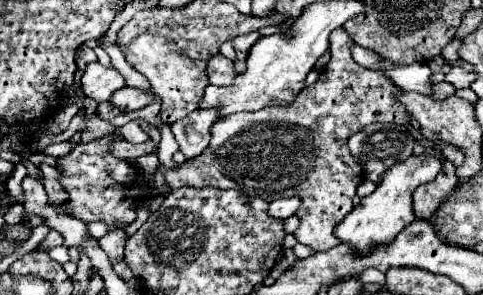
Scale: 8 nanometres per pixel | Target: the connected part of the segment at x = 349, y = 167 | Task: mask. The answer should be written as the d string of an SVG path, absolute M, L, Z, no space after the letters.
M337 28L331 32L331 60L325 72L321 72L319 80L311 86L301 90L295 100L289 104L271 104L269 108L261 108L257 112L237 112L235 116L223 116L223 120L217 120L211 126L211 142L209 146L195 156L195 160L185 160L183 164L177 164L175 168L159 166L157 172L163 172L165 184L169 190L177 190L181 186L215 186L215 188L233 188L243 192L251 198L263 198L267 202L287 196L299 196L301 208L297 210L297 216L301 218L299 228L295 230L295 238L301 244L311 246L315 252L331 250L333 246L339 246L341 242L333 236L333 228L353 210L353 198L357 186L363 182L363 170L359 164L355 164L355 158L351 156L347 148L347 140L351 134L359 132L359 128L365 128L367 124L397 123L406 126L412 118L405 108L395 100L393 96L393 84L381 72L371 72L359 64L355 64L351 56L351 44L355 44L343 28Z

